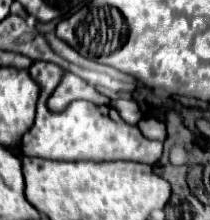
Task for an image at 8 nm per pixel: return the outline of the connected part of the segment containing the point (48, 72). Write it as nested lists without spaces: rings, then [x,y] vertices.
[[[33,62],[29,68],[31,78],[41,86],[37,102],[35,124],[23,134],[21,152],[25,156],[41,156],[49,160],[133,160],[143,164],[155,164],[161,158],[163,142],[147,140],[137,126],[127,124],[115,108],[97,106],[89,100],[73,100],[65,110],[53,112],[47,108],[49,90],[55,90],[65,74],[63,68],[51,62]]]

